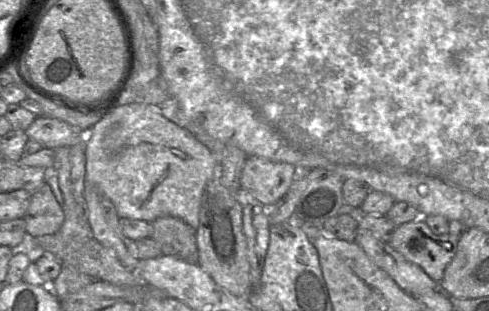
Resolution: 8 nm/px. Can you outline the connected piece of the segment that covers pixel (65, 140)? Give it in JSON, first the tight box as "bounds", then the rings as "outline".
{"bounds":[25,116,86,147],"outline":[[[37,116],[25,130],[29,139],[33,139],[43,147],[70,147],[84,142],[86,132],[60,119]]]}

